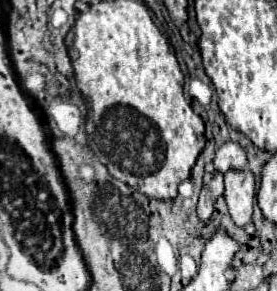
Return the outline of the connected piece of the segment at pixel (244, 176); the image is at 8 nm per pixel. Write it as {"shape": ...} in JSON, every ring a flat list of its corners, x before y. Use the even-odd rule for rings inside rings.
{"shape":[[249,169,225,173,225,201,235,225,243,227,251,221,255,203,255,179]]}

